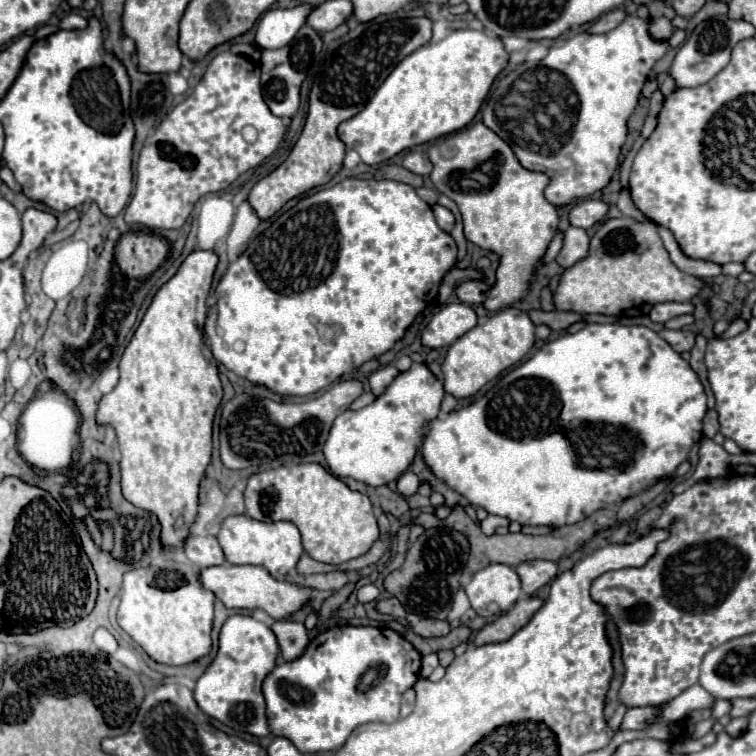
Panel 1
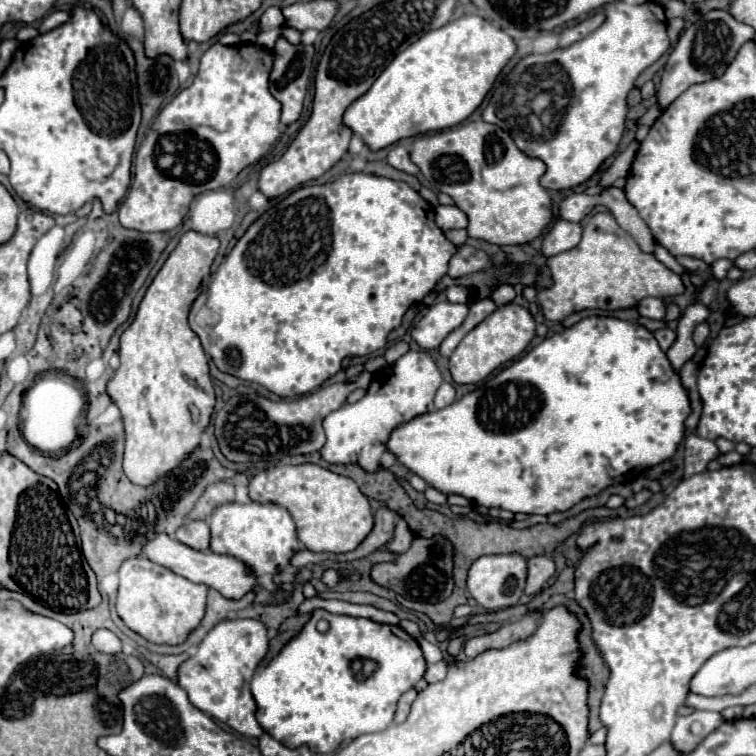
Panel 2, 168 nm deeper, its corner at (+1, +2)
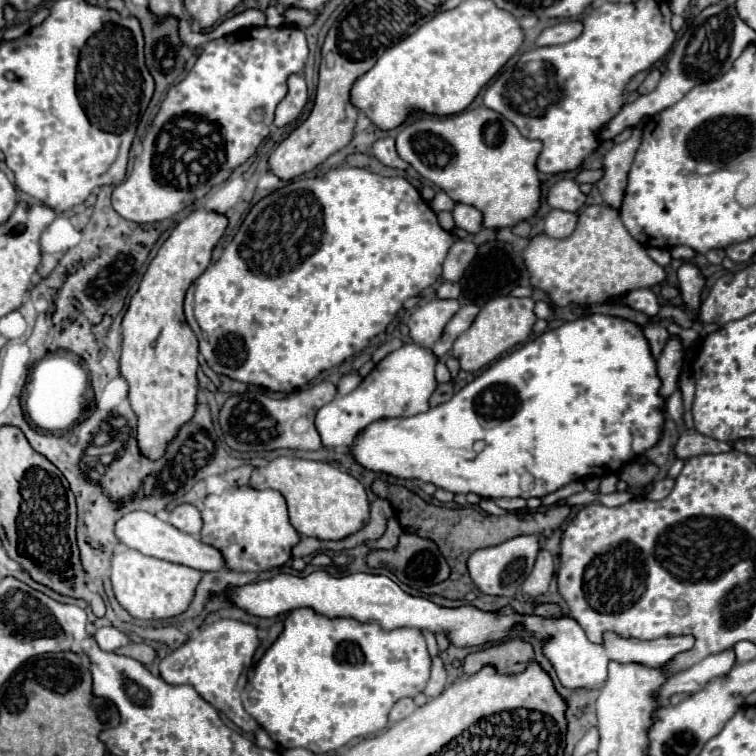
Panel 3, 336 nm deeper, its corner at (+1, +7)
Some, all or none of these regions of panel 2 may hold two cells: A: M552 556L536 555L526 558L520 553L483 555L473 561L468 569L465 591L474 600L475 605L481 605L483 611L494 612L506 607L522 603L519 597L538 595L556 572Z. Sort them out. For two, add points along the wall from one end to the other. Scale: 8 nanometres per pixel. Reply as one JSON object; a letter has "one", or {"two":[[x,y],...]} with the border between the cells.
{"A":{"two":[[528,558],[526,560],[527,576],[523,588],[525,596]]}}

